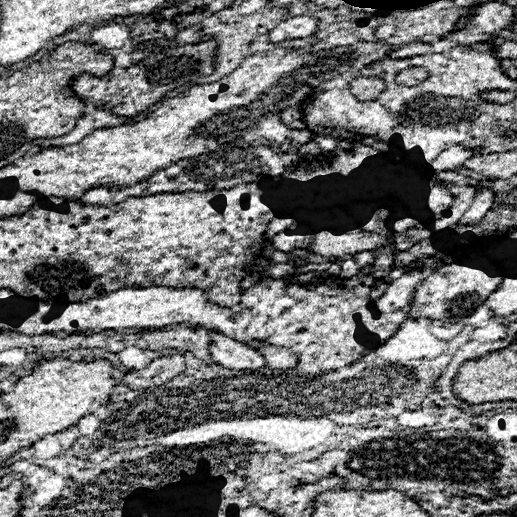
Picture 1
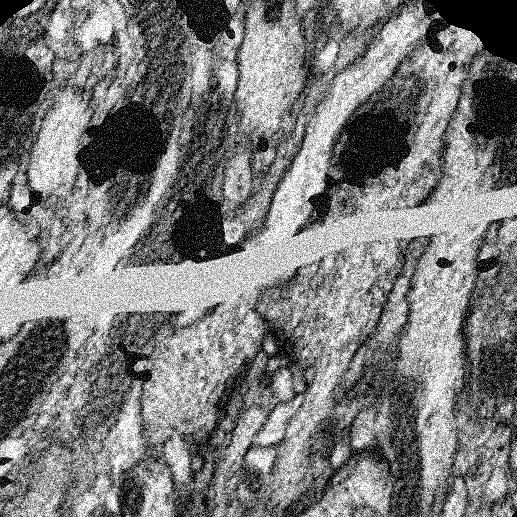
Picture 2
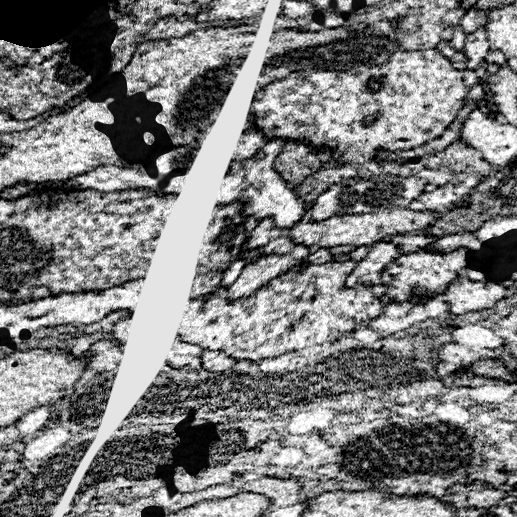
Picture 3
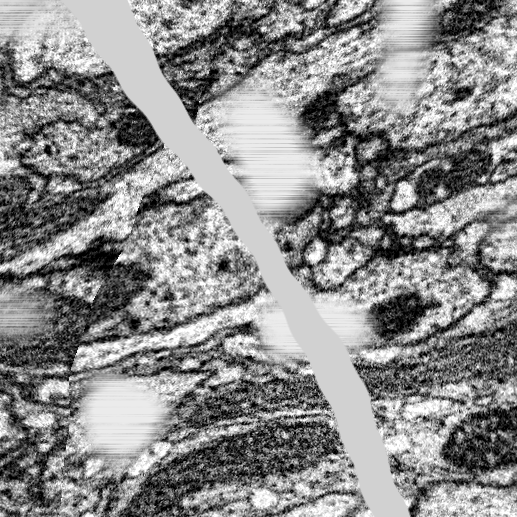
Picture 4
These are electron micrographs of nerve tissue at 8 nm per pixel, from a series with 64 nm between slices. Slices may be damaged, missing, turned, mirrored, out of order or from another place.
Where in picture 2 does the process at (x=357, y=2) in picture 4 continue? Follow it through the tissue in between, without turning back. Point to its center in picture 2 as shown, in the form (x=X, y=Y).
(x=454, y=509)

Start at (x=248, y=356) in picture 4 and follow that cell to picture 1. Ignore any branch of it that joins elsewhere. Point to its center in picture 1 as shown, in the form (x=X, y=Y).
(x=228, y=353)

